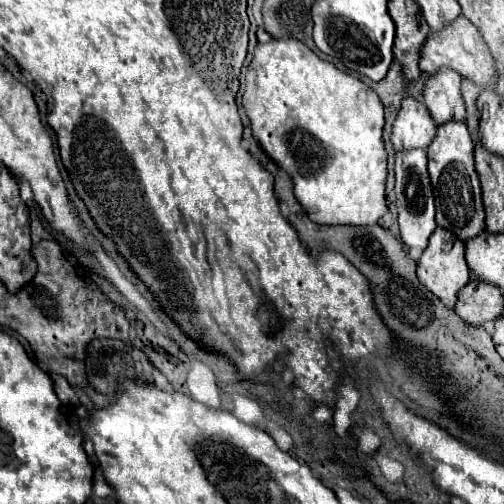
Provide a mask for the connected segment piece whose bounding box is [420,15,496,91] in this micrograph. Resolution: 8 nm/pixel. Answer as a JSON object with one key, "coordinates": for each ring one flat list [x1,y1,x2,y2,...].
{"coordinates":[[460,15,456,21,452,21,452,25,448,25,448,29,444,29,444,33,428,35,428,41,424,43,422,57,420,57,420,69,426,75,436,75,444,67,460,73,464,79,472,81,480,91,494,89,496,65,490,55,490,49,488,49,486,41,482,39,480,31,476,29,476,25,472,21,468,21,464,15]]}

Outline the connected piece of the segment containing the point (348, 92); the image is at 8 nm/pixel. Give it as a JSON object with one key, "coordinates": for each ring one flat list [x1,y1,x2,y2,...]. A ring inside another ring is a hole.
{"coordinates":[[270,39,268,43,264,43,264,45,260,43,254,49,254,57,252,57,250,67,246,71,246,91,242,97,242,105,244,105,246,115,250,119,254,139,292,177,292,181,316,181,316,177,324,177,324,181,356,181,356,185,296,185,294,195,314,223,320,223,320,225,374,225,388,211,386,193,384,193,384,189,386,189,386,151,384,151,384,141,382,141,384,113,382,113,382,103,380,103,378,95,368,85,342,73,332,63,320,59,310,47,300,43,298,39]]}

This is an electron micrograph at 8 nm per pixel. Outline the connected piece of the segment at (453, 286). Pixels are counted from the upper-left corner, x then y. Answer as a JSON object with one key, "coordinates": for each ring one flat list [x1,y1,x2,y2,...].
{"coordinates":[[436,229,430,237,428,249,422,253,420,261,418,261,418,271,416,271,420,283,430,289,444,305,446,309,454,309,458,303,458,291,470,281,470,271,464,259,464,245,460,245,460,241,456,241,456,237,452,237,452,233,444,233,444,229]]}

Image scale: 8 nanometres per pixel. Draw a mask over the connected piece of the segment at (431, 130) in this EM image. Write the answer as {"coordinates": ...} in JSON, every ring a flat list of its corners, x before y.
{"coordinates":[[404,97,402,109,394,121,392,143,398,153,410,149,428,149,436,137,436,125,424,103]]}

